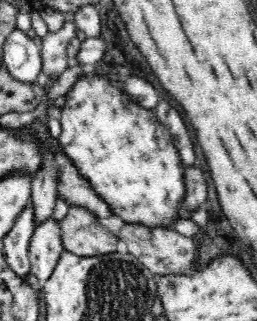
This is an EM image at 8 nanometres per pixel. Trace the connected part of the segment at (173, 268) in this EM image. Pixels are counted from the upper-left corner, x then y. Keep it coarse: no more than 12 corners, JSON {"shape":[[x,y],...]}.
{"shape":[[128,223],[113,233],[155,274],[192,274],[192,237]]}

